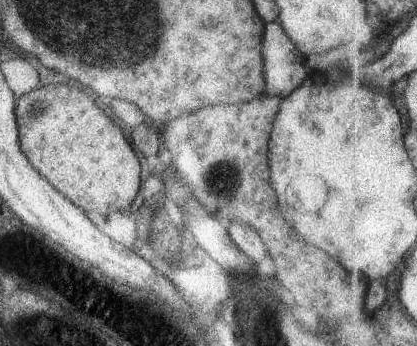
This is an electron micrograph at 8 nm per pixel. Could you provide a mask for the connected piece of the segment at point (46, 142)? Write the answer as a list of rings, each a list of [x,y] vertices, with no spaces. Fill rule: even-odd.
[[[46,85],[16,99],[18,141],[30,165],[82,211],[107,215],[124,210],[139,189],[140,164],[122,131],[80,89]]]

